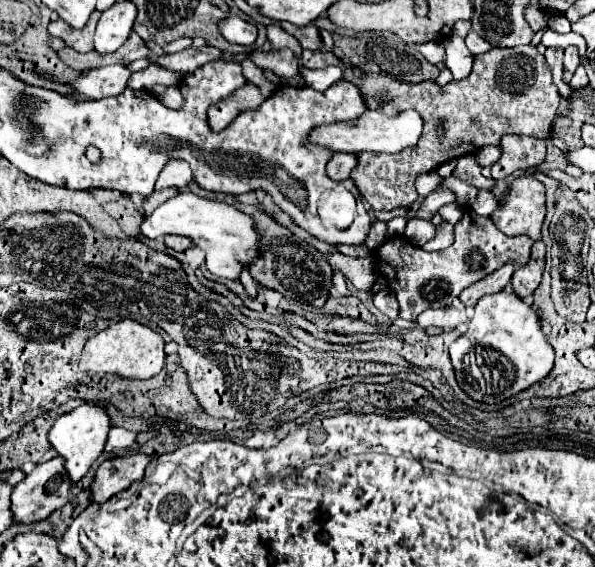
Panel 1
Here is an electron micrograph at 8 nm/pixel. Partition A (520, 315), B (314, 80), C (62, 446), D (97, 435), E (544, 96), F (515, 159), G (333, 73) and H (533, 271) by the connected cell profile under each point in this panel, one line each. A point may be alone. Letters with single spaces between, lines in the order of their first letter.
A
B G
C D
E
F
H

